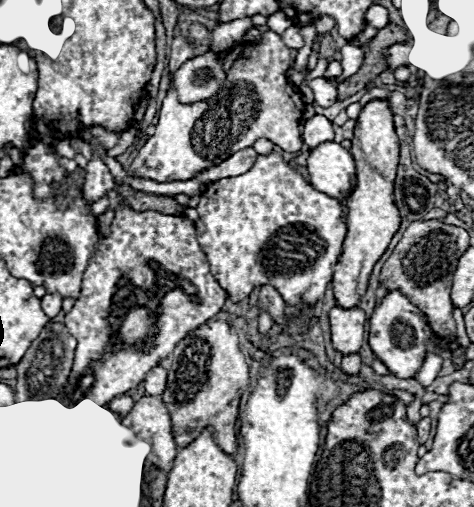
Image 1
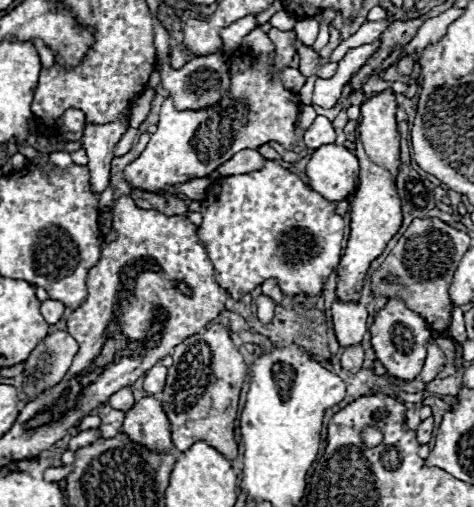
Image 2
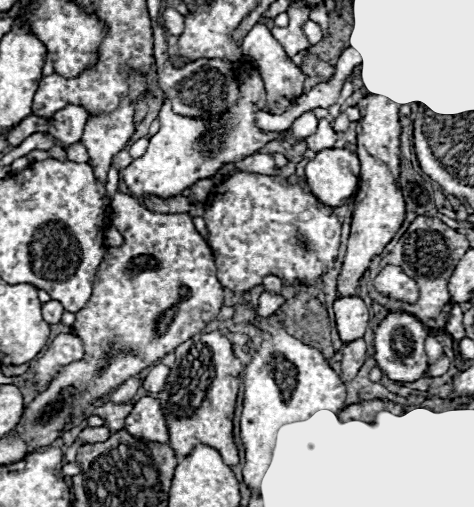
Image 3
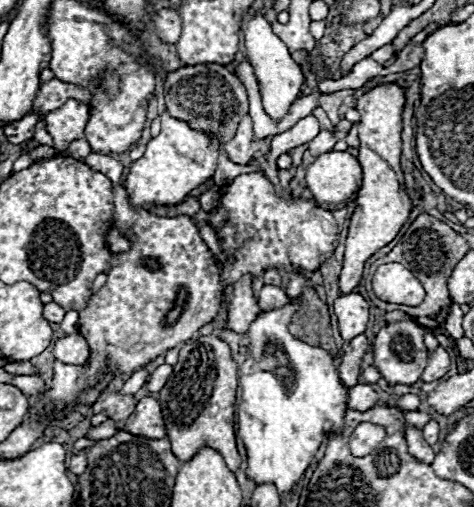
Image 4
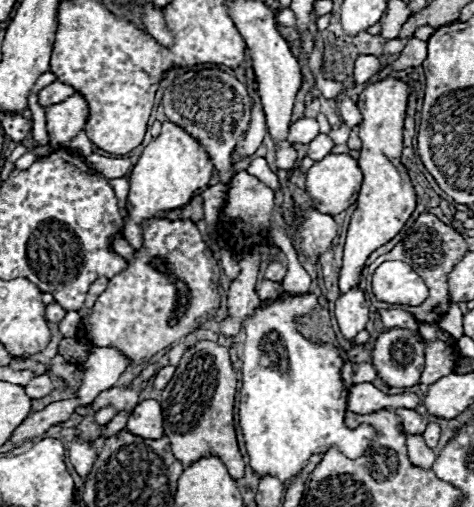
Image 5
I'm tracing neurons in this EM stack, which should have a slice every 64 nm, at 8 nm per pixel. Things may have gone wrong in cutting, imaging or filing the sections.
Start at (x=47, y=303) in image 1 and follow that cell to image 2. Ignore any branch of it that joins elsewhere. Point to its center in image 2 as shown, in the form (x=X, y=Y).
(x=52, y=310)

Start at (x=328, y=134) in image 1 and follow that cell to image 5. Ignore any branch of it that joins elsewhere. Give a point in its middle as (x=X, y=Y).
(x=322, y=145)

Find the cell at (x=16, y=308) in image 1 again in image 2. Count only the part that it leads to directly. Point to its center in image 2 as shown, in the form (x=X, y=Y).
(x=13, y=324)

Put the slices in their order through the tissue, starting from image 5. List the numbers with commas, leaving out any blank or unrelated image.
5, 4, 3, 2, 1

